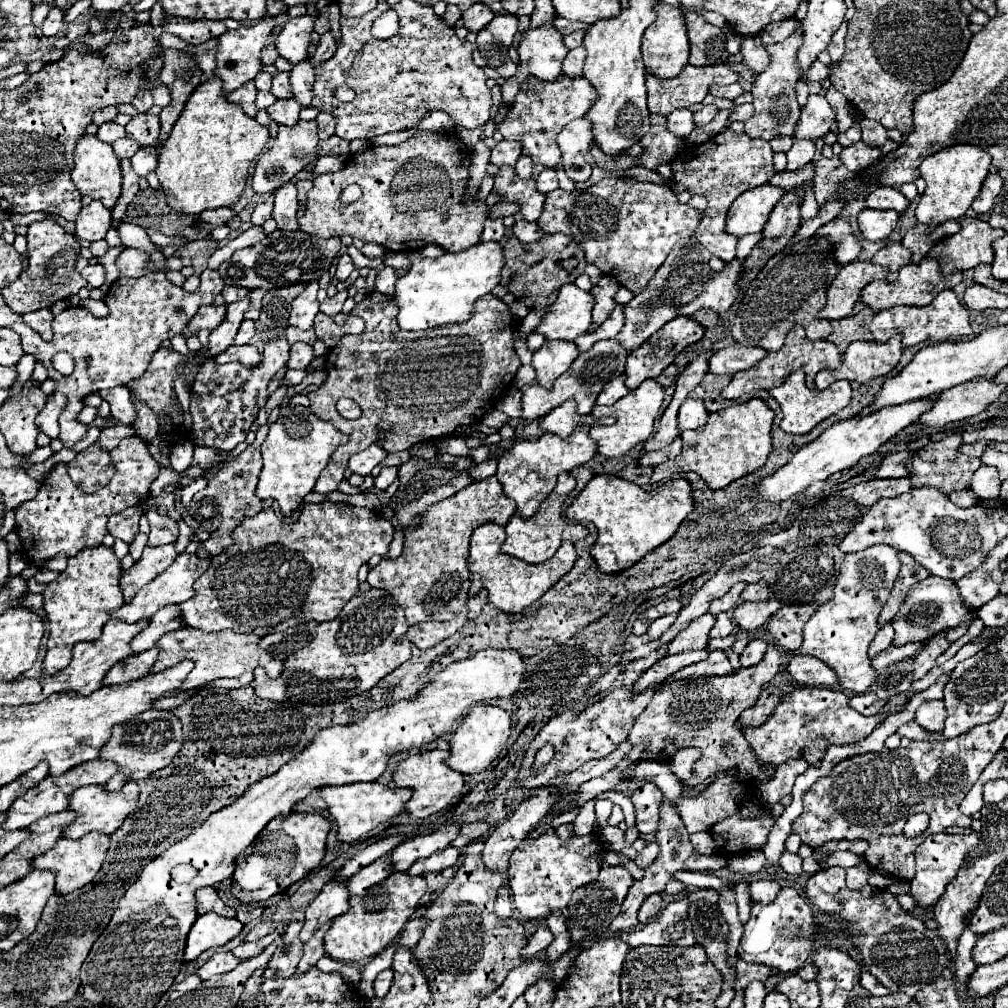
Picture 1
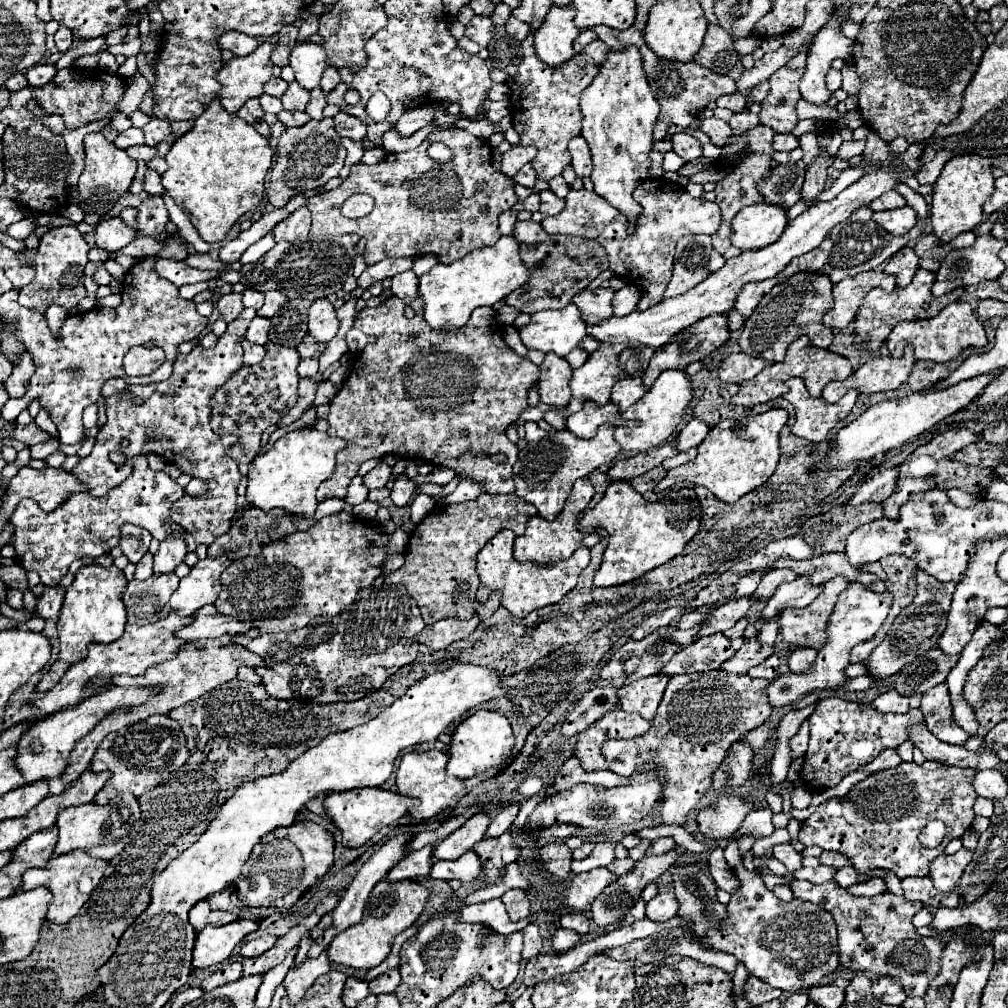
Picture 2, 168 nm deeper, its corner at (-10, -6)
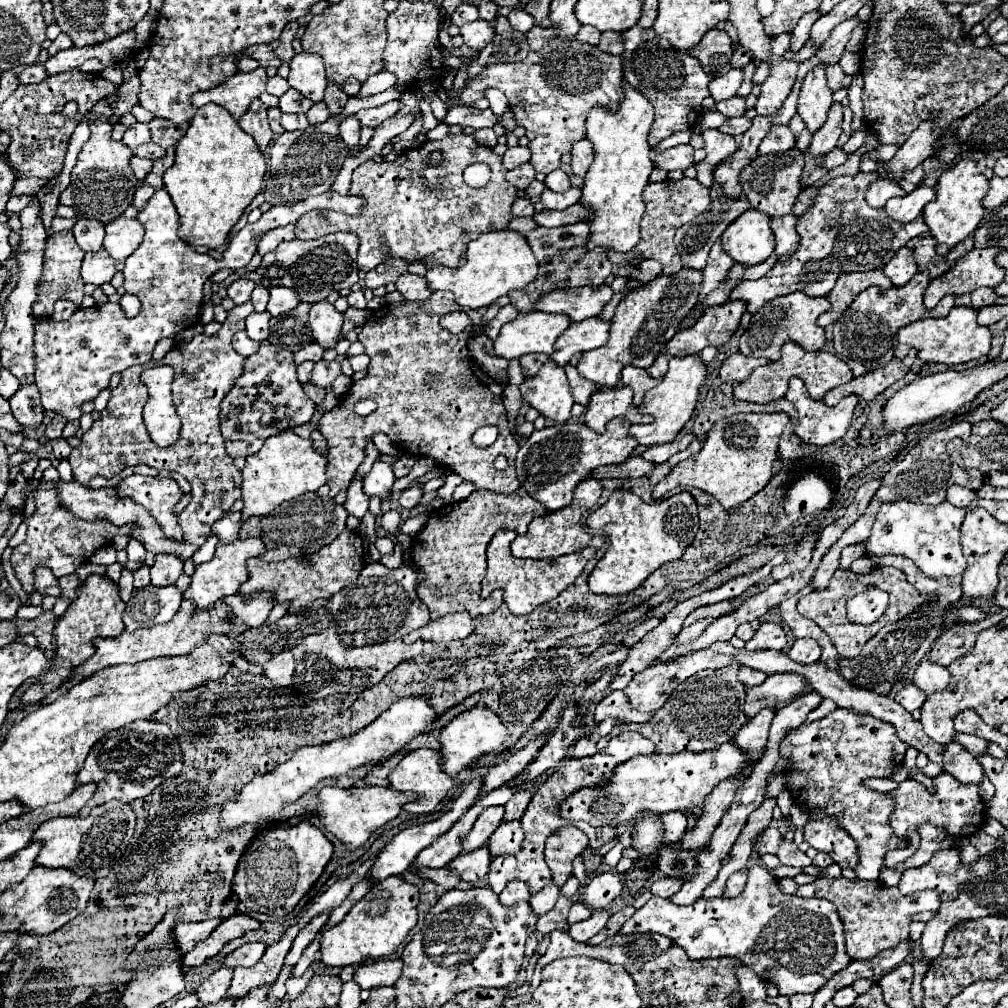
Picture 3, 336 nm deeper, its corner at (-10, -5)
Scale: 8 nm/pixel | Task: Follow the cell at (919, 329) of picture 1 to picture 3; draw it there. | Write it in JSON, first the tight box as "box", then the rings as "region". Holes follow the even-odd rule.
{"box":[898,306,992,366],"region":[[[954,306],[946,318],[938,318],[938,320],[936,318],[926,318],[926,320],[912,322],[912,324],[900,328],[900,332],[898,332],[898,348],[902,348],[904,354],[910,348],[916,348],[918,350],[918,358],[922,362],[942,362],[946,366],[954,366],[954,364],[964,364],[964,362],[970,362],[970,360],[978,360],[980,356],[986,356],[990,352],[990,338],[992,338],[990,330],[976,322],[976,310],[974,308],[970,308],[970,306]]]}

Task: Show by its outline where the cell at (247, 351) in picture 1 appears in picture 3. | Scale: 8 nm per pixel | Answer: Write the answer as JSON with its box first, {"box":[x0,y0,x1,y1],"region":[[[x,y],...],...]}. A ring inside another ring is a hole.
{"box":[232,330,260,358],"region":[[[242,330],[242,332],[236,332],[236,336],[234,336],[234,340],[232,340],[232,346],[234,346],[234,350],[236,350],[238,354],[242,354],[244,358],[248,358],[248,356],[252,356],[252,354],[258,352],[260,342],[250,340],[250,338],[246,336],[246,332]]]}

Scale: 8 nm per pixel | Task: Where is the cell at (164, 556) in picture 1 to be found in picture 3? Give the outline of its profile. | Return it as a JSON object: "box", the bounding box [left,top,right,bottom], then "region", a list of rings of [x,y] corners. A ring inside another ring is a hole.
{"box":[124,584,182,632],"region":[[[152,584],[134,588],[124,610],[124,626],[128,632],[134,632],[138,628],[164,624],[172,620],[172,616],[180,608],[180,602],[182,592],[174,584],[164,588],[156,588]]]}

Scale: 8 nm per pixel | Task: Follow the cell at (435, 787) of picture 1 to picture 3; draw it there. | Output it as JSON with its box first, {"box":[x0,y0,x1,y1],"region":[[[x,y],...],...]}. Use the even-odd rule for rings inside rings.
{"box":[388,748,454,812],"region":[[[428,748],[406,754],[388,778],[394,790],[418,796],[410,812],[430,812],[454,786],[454,780],[442,772],[442,754]]]}

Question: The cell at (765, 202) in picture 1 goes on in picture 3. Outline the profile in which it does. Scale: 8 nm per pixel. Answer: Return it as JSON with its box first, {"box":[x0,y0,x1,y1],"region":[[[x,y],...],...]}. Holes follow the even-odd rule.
{"box":[720,208,776,266],"region":[[[748,208],[720,236],[722,248],[740,264],[754,266],[764,262],[776,246],[770,220],[764,212]]]}

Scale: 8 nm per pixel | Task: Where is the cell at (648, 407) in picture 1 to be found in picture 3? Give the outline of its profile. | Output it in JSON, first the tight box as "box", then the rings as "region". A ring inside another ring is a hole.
{"box":[630,356,706,446],"region":[[[686,356],[686,358],[672,358],[670,368],[662,382],[648,390],[644,396],[644,402],[638,406],[640,412],[650,414],[654,420],[650,424],[634,424],[630,426],[630,436],[640,444],[640,446],[654,446],[654,444],[664,444],[672,442],[676,434],[686,426],[690,420],[696,400],[698,400],[698,390],[706,378],[706,366],[700,362],[698,356]]]}

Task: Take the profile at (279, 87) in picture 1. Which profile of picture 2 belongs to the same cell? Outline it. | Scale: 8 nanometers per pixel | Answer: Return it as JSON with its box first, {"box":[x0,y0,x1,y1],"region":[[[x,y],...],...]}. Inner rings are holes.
{"box":[282,81,310,111],"region":[[[292,81],[286,89],[286,93],[282,95],[282,105],[288,111],[304,111],[308,101],[310,101],[310,93],[304,87],[296,85],[296,81]]]}

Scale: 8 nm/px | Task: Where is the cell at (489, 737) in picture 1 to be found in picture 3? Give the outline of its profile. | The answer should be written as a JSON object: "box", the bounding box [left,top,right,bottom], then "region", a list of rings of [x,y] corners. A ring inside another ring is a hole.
{"box":[440,708,508,776],"region":[[[472,708],[472,710],[466,710],[462,712],[460,716],[456,716],[454,720],[450,720],[440,736],[440,754],[444,758],[444,764],[442,764],[442,770],[448,774],[448,776],[456,776],[460,770],[464,770],[466,766],[470,766],[474,760],[482,758],[484,754],[490,754],[490,752],[500,752],[504,742],[508,740],[508,728],[502,724],[502,720],[498,718],[496,712],[488,710],[488,708]]]}

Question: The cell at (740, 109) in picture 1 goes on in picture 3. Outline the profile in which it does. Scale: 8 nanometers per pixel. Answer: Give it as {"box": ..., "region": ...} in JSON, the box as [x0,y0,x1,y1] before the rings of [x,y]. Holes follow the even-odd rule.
{"box":[720,116,752,136],"region":[[[734,116],[734,118],[728,118],[720,130],[724,134],[730,134],[730,136],[736,136],[736,134],[744,134],[748,128],[752,126],[752,120],[748,116]]]}

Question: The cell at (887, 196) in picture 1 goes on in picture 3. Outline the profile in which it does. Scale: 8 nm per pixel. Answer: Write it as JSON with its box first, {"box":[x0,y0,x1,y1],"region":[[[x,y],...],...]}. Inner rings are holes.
{"box":[866,180,906,208],"region":[[[876,180],[876,182],[872,182],[870,184],[870,188],[868,188],[868,192],[866,192],[866,202],[872,206],[872,208],[884,208],[884,204],[890,200],[890,198],[894,198],[894,196],[904,196],[906,192],[900,188],[900,186],[896,186],[896,184],[892,184],[890,180]]]}

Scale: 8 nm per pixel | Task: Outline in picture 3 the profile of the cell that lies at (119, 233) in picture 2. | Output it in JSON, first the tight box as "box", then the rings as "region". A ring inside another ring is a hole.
{"box":[104,218,144,260],"region":[[[116,218],[106,224],[104,248],[114,260],[126,260],[142,242],[144,228],[136,218]]]}

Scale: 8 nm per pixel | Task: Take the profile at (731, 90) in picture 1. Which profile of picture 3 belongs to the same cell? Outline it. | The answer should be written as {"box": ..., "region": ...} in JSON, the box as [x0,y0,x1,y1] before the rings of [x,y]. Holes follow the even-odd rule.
{"box":[716,96,746,118],"region":[[[732,96],[728,100],[720,100],[716,104],[716,110],[720,114],[724,114],[726,118],[732,118],[732,116],[744,116],[746,108],[744,108],[744,98],[742,96]]]}

